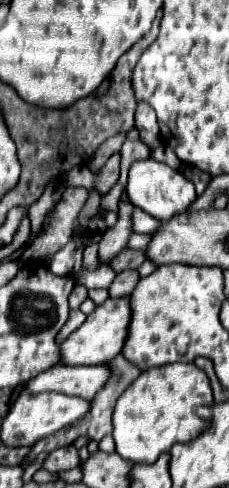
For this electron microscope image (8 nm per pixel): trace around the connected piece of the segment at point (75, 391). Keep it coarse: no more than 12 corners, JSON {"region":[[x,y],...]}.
{"region":[[108,363],[56,365],[26,383],[34,395],[56,391],[92,399],[108,383]]}

